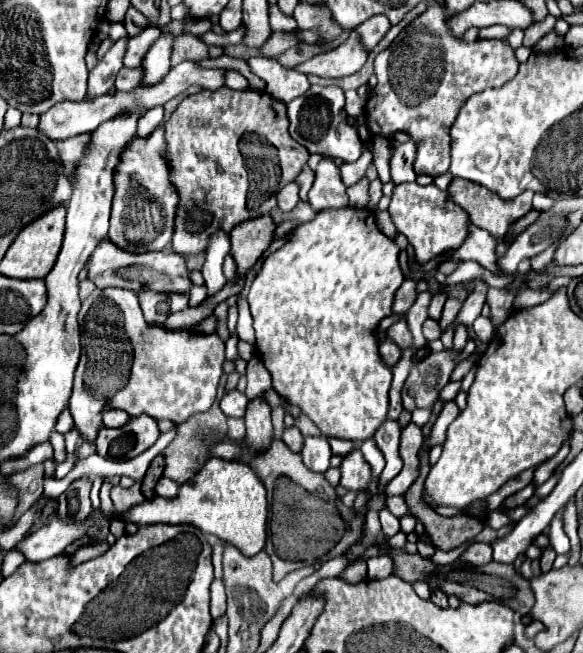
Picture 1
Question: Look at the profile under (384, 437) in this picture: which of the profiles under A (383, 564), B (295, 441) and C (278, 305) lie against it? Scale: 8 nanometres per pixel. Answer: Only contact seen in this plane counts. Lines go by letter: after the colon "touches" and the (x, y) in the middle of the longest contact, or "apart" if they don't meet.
A: apart
B: apart
C: touches (379, 427)

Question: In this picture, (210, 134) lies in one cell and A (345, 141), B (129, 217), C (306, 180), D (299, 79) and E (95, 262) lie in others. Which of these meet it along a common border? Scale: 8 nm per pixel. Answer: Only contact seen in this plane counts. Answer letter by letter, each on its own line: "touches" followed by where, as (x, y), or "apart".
A: touches (291, 134)
B: touches (171, 182)
C: touches (300, 171)
D: touches (275, 98)
E: touches (175, 250)

